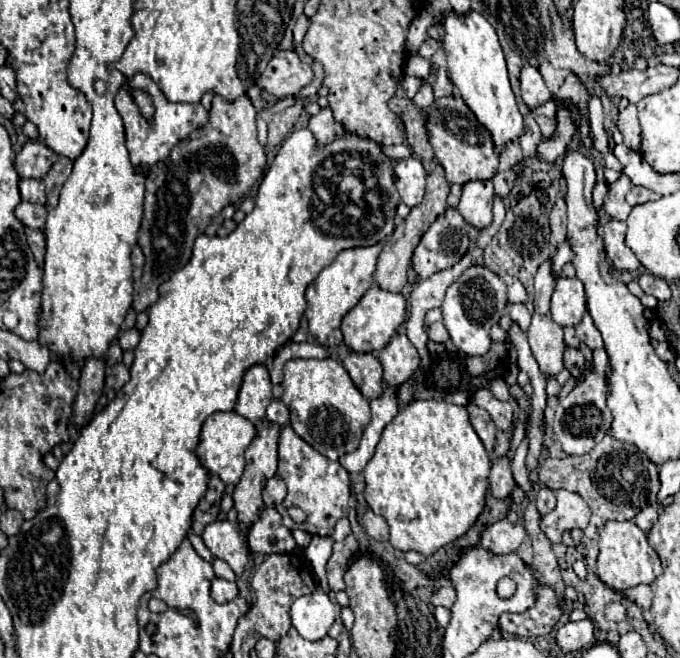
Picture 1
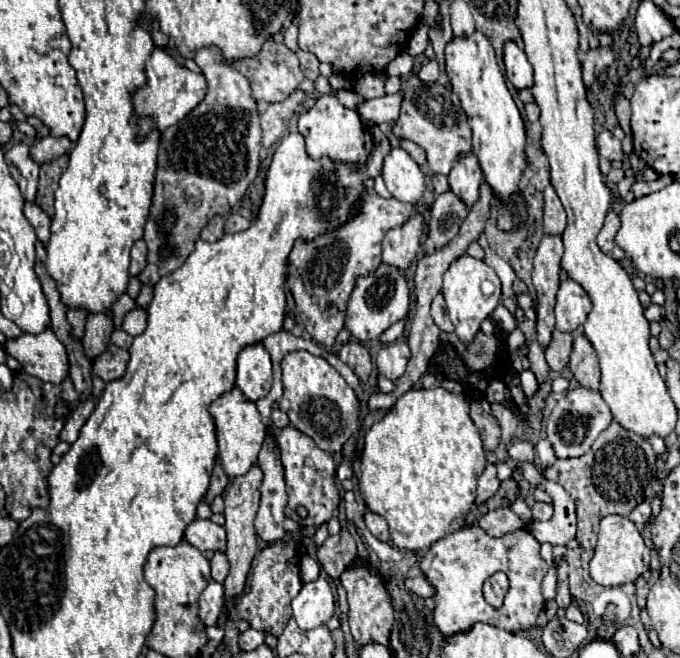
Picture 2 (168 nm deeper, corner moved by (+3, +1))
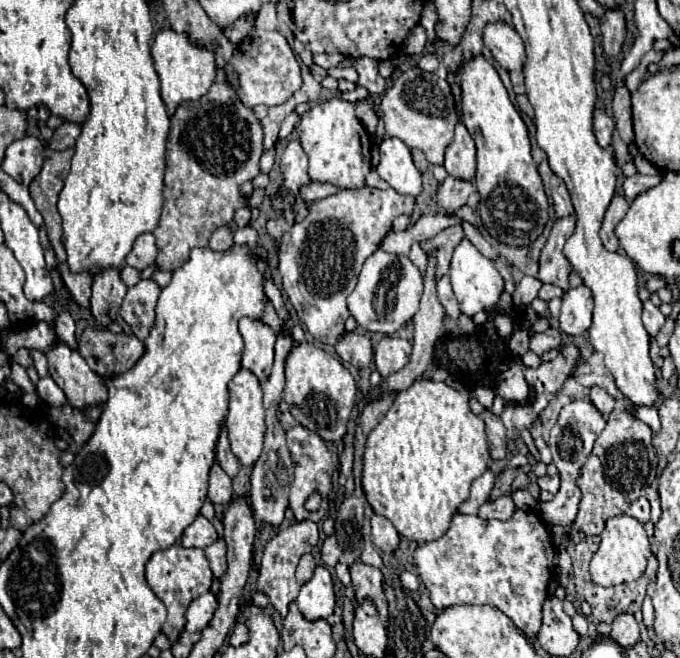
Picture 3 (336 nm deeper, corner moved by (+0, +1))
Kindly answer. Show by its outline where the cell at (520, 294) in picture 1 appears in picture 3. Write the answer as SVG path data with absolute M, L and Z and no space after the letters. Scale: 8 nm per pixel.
M529 275L524 276L524 278L516 284L516 292L514 292L512 297L514 304L531 304L534 298L537 297L541 286L542 283L538 279Z

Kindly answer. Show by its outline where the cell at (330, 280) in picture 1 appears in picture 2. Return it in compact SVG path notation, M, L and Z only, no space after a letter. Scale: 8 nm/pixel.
M365 194L359 202L361 210L349 226L341 226L341 230L333 230L313 242L297 242L289 254L289 278L287 284L295 298L297 312L305 324L309 336L321 344L331 348L335 344L335 336L343 328L345 310L349 296L355 288L359 276L371 276L381 264L381 240L391 230L401 226L411 214L413 206L399 202L395 198L383 200L377 194Z

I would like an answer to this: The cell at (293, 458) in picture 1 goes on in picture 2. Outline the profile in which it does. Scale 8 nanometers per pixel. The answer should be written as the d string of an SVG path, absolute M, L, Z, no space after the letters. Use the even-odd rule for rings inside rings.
M285 426L279 432L277 446L281 450L281 462L283 462L285 484L287 484L287 494L289 494L285 516L293 518L301 526L313 526L313 528L319 528L331 516L337 516L339 504L341 504L341 494L339 494L337 484L335 484L335 460L333 460L333 456L319 450L317 444L309 436L305 436L303 432L299 432L293 426ZM297 506L303 506L307 510L305 518L301 518L297 514Z

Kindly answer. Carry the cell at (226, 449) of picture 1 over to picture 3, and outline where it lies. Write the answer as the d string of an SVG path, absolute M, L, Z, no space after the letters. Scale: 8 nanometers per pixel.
M240 370L232 382L230 382L230 412L226 416L226 426L230 432L230 446L236 458L244 466L254 466L256 458L262 452L262 442L264 442L264 406L262 406L262 388L258 378L250 370Z

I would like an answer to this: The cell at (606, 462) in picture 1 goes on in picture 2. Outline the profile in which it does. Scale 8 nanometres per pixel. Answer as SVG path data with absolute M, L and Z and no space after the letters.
M611 422L607 430L593 442L591 450L579 458L557 460L555 464L543 468L543 476L561 484L567 494L575 500L577 506L577 542L587 552L593 552L597 542L597 526L599 520L609 514L629 516L631 510L637 506L637 494L645 488L647 478L647 450L651 450L649 440L637 438L637 434L629 434L621 430L617 422Z

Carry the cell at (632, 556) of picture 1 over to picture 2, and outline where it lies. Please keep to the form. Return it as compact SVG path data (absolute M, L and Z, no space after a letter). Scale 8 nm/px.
M605 516L599 526L597 534L597 546L595 546L595 556L589 562L591 578L601 584L601 586L619 586L627 582L635 582L649 570L651 562L651 552L645 546L637 526L625 518L625 516Z

